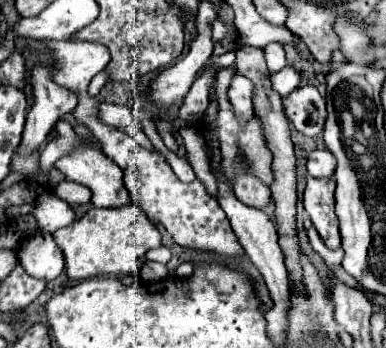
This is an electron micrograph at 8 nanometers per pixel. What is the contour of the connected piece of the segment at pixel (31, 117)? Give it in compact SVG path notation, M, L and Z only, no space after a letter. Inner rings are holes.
M46 64L32 66L30 84L32 84L34 104L28 112L26 126L22 132L22 142L18 148L22 154L40 150L46 142L50 128L58 122L58 118L66 112L72 112L78 104L76 94L72 94L66 88L60 88L52 80L52 70Z

